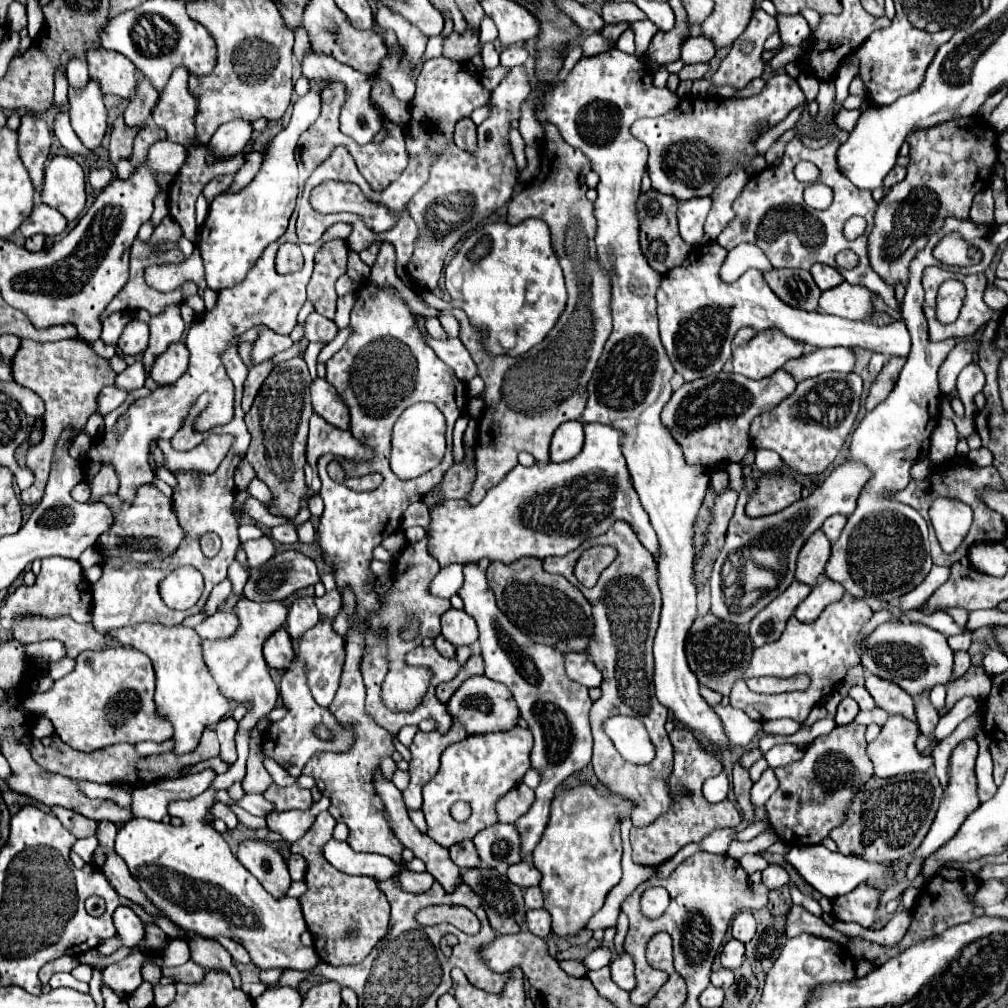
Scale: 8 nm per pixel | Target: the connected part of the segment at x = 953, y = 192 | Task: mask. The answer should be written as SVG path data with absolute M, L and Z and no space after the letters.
M981 115L965 117L965 121L947 121L945 125L935 125L933 129L921 129L921 133L911 133L907 137L907 143L911 145L907 177L887 189L885 197L879 201L875 213L875 227L869 235L871 267L891 287L897 287L899 283L907 287L911 261L927 245L929 237L943 227L947 217L969 219L971 201L979 189L985 189L985 185L989 185L993 175L993 163L997 161L997 133Z

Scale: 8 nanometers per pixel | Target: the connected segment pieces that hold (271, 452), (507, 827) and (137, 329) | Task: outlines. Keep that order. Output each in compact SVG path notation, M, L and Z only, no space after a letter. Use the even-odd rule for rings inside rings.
M301 357L277 363L273 373L263 383L259 395L255 397L253 407L245 415L247 429L253 437L249 453L245 457L253 465L257 477L275 495L275 507L267 507L269 513L287 519L293 519L299 513L301 501L307 497L309 491L303 473L309 417L313 415L309 401L309 383L311 383L309 369ZM269 465L277 465L277 473Z
M495 823L495 825L479 831L473 837L473 843L477 847L477 853L479 853L481 861L483 861L483 865L497 867L501 863L513 865L513 863L519 863L521 861L521 835L519 835L515 823Z
M131 319L123 329L117 345L127 355L143 353L149 347L149 325L139 319Z

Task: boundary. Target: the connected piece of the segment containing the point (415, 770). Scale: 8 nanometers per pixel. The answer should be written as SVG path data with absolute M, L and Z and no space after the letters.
M453 721L453 729L449 729L449 733L445 733L445 735L417 731L417 735L409 747L411 781L409 781L409 787L403 791L403 799L405 799L405 805L409 811L421 809L421 805L423 805L421 789L427 785L427 781L431 781L431 777L437 775L443 751L449 745L453 745L465 737L467 737L467 733L461 729L461 725L457 725L457 721Z

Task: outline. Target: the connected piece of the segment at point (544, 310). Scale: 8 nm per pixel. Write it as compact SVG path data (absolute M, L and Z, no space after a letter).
M527 219L519 225L485 223L465 239L459 253L445 267L445 287L453 299L453 305L467 313L471 325L487 331L483 337L483 347L489 355L517 357L527 353L553 329L567 301L563 271L551 247L551 233L541 219Z

